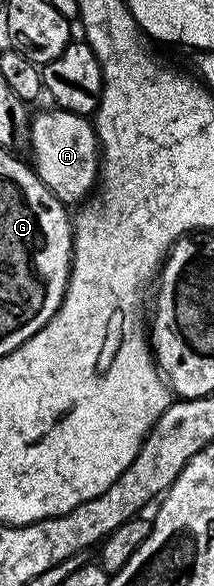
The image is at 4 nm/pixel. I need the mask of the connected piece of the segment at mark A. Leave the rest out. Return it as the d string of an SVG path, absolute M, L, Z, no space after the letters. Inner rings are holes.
M51 109L40 111L31 116L27 142L32 143L32 159L36 176L65 205L79 204L89 198L90 192L97 186L100 170L100 148L96 142L96 128L85 116L75 115L69 111Z

